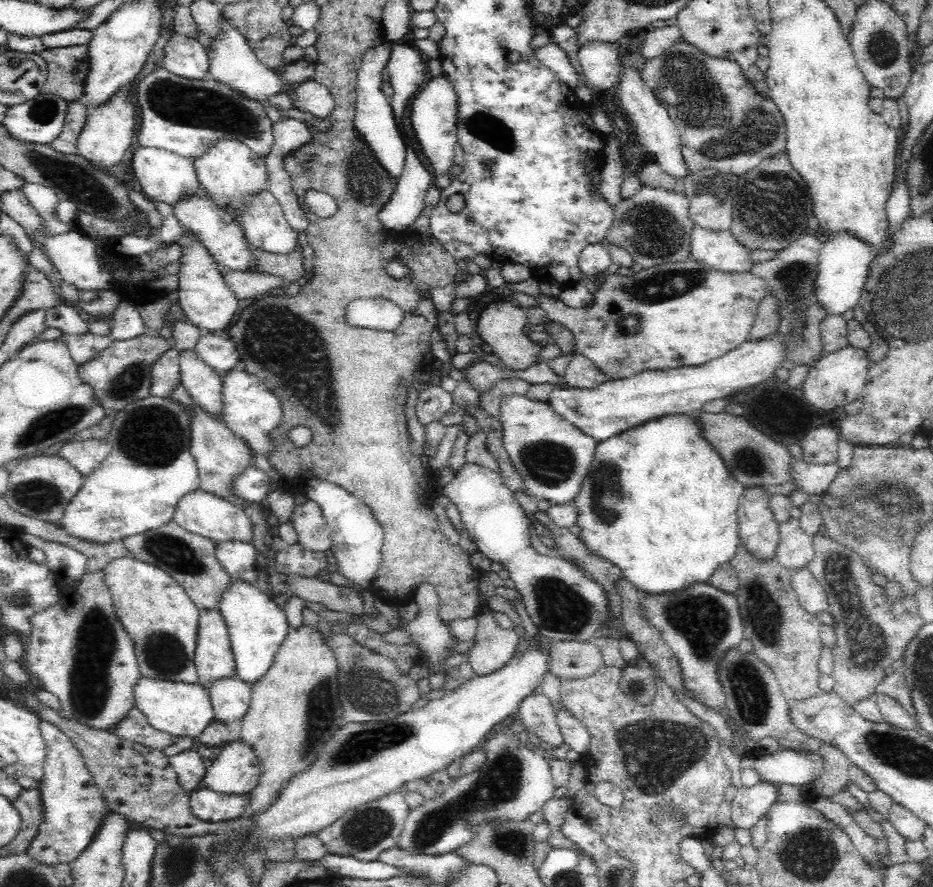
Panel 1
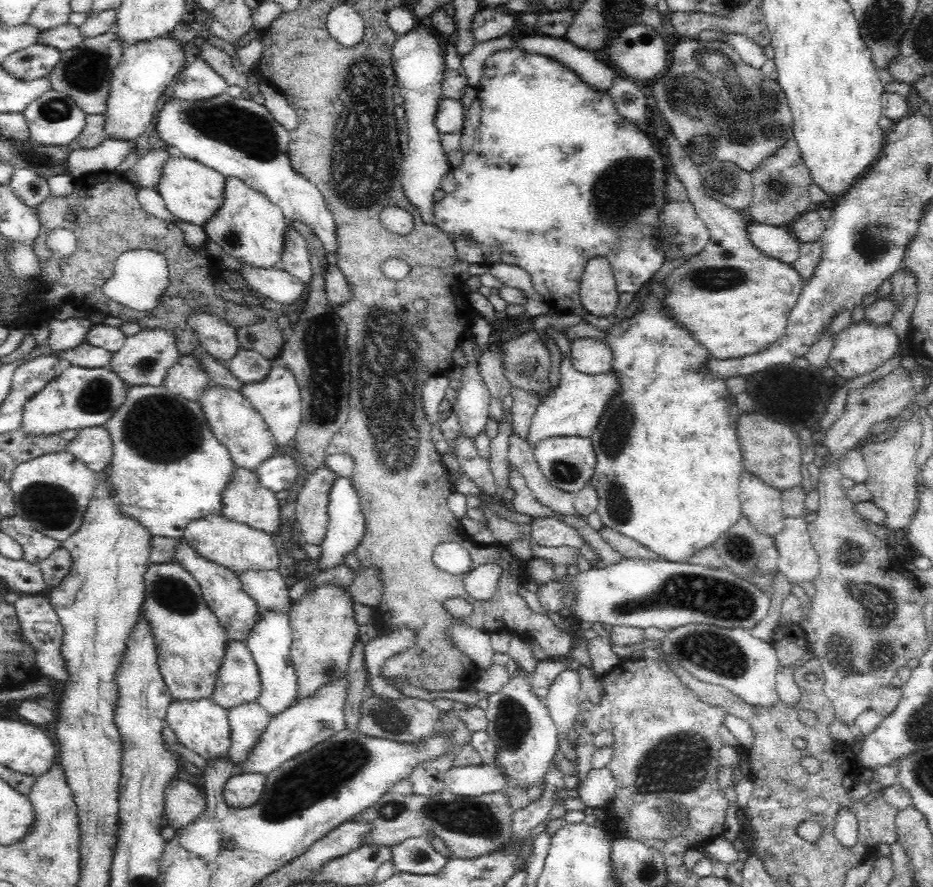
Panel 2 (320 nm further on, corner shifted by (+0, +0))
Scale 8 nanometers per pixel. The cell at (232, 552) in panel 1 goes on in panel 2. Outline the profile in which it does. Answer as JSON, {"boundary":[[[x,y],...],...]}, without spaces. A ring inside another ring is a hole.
{"boundary":[[[242,569],[236,572],[243,591],[249,594],[258,607],[266,609],[282,609],[288,613],[289,587],[277,569]]]}

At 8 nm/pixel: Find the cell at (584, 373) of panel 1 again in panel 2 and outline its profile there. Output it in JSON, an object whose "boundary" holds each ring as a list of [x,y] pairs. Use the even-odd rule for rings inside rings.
{"boundary":[[[580,338],[570,344],[570,362],[582,374],[604,374],[612,372],[613,352],[606,342]]]}

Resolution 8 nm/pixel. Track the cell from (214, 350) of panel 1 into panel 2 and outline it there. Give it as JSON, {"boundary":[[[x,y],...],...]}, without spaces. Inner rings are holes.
{"boundary":[[[239,347],[234,356],[224,364],[240,383],[250,383],[264,378],[273,361],[266,360],[256,351]]]}

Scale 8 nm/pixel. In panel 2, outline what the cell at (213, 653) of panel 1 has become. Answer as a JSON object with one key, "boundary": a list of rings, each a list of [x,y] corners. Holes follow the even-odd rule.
{"boundary":[[[228,637],[210,698],[226,710],[243,702],[257,702],[258,671],[245,641]]]}

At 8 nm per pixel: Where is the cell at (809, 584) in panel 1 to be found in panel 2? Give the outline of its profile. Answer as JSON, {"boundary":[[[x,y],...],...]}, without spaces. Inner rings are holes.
{"boundary":[[[804,517],[785,518],[784,528],[780,535],[774,538],[774,545],[780,551],[780,560],[777,562],[777,570],[784,574],[792,586],[804,586],[815,582],[819,572],[819,560],[817,552],[810,545],[810,535],[808,535],[807,523]]]}

